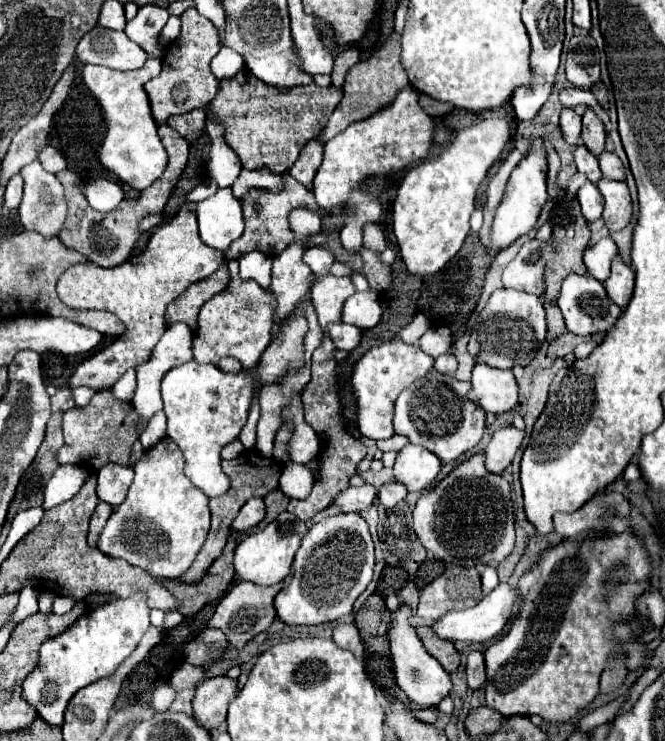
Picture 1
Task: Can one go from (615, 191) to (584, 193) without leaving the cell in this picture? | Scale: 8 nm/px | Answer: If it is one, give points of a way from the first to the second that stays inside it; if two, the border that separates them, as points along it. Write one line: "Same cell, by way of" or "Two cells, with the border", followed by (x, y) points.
Two cells, with the border (596, 184), (597, 188), (599, 189), (599, 192), (601, 193), (601, 196), (603, 196), (604, 198), (604, 210), (602, 213), (602, 219)

